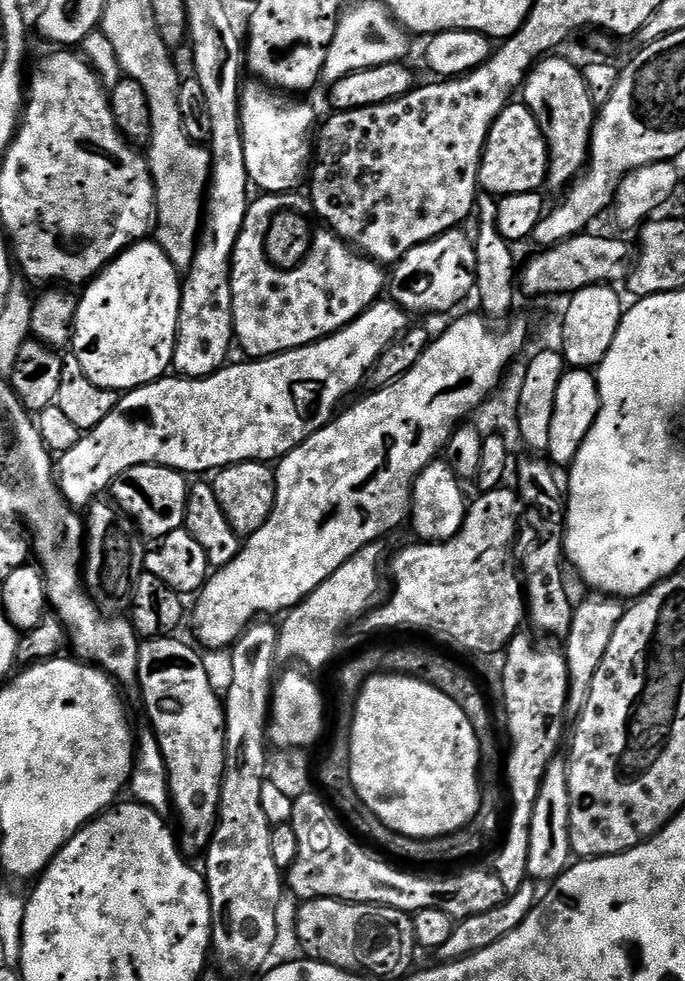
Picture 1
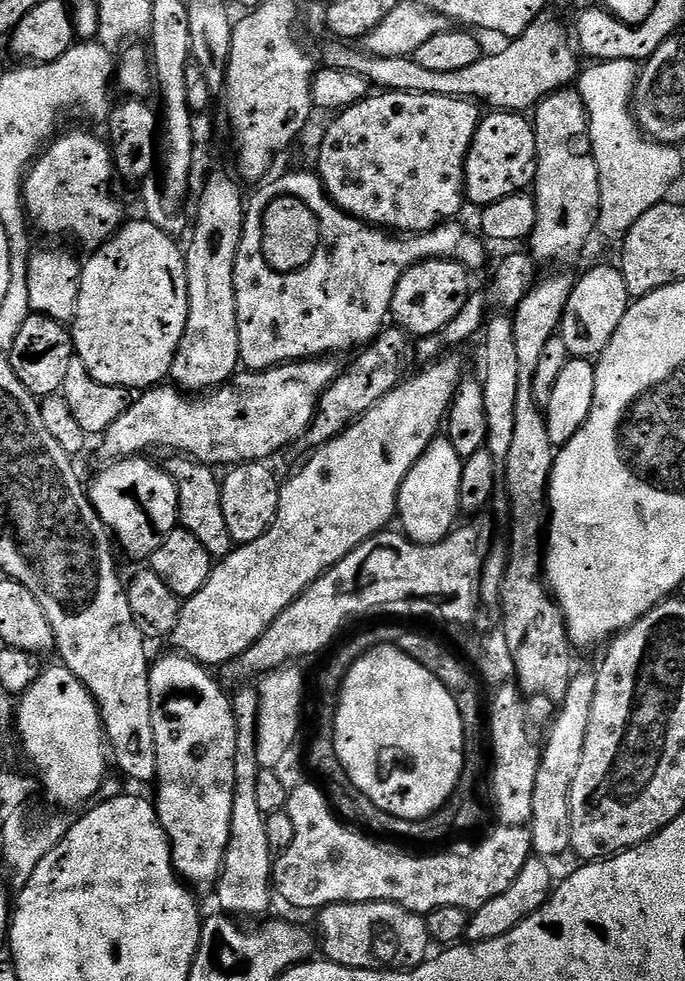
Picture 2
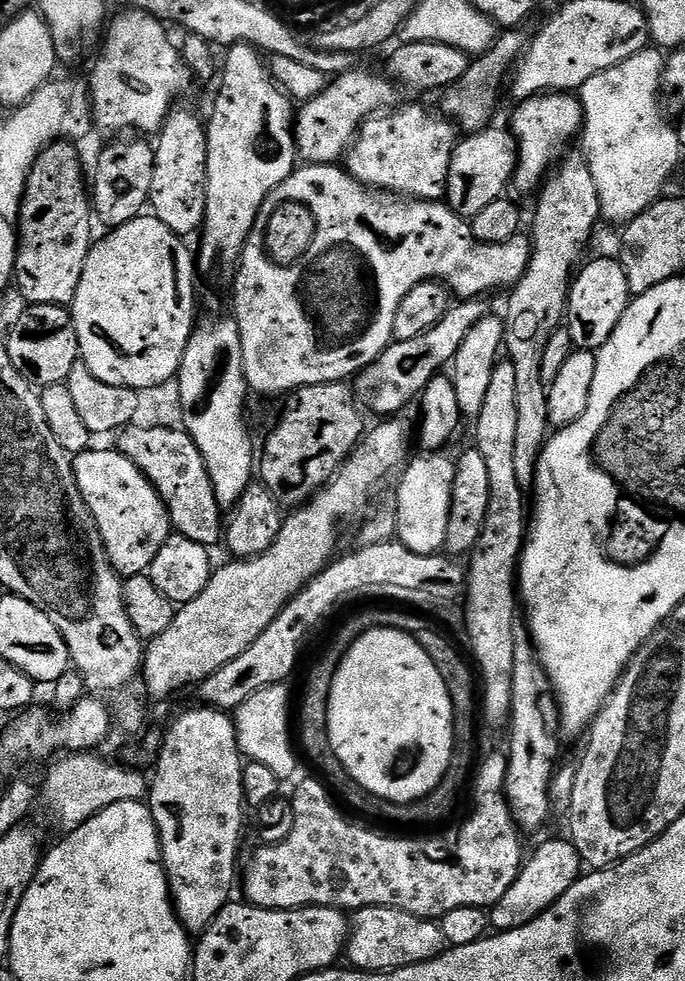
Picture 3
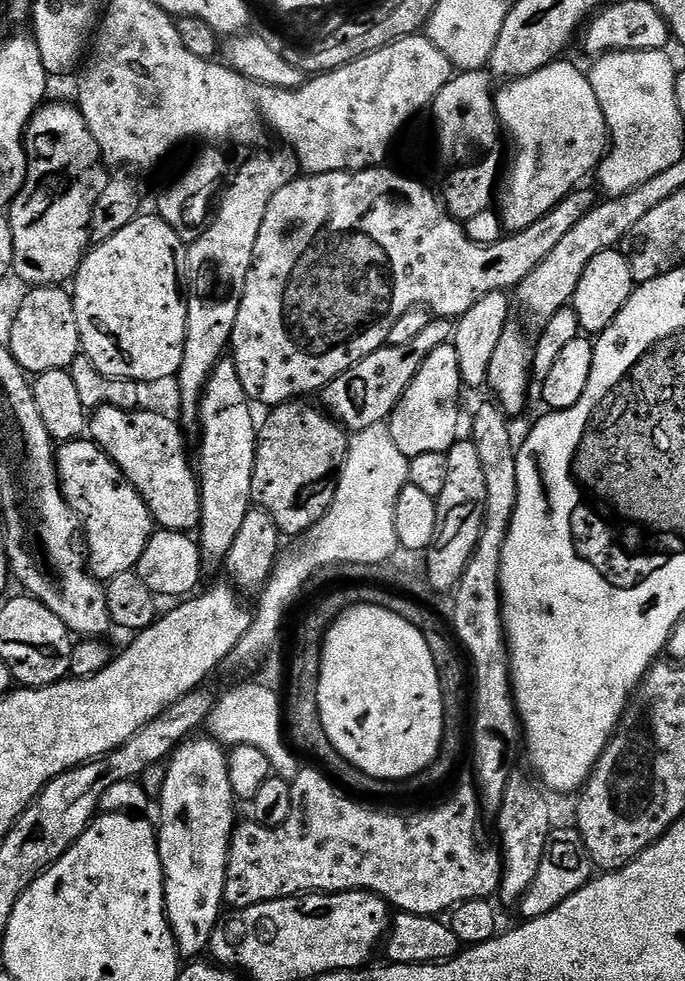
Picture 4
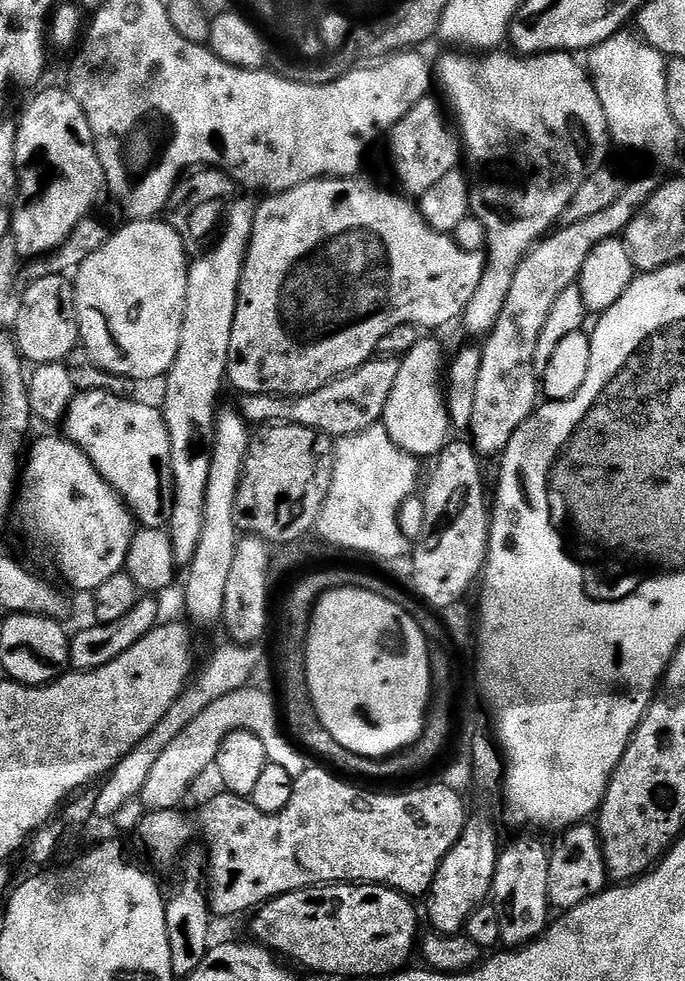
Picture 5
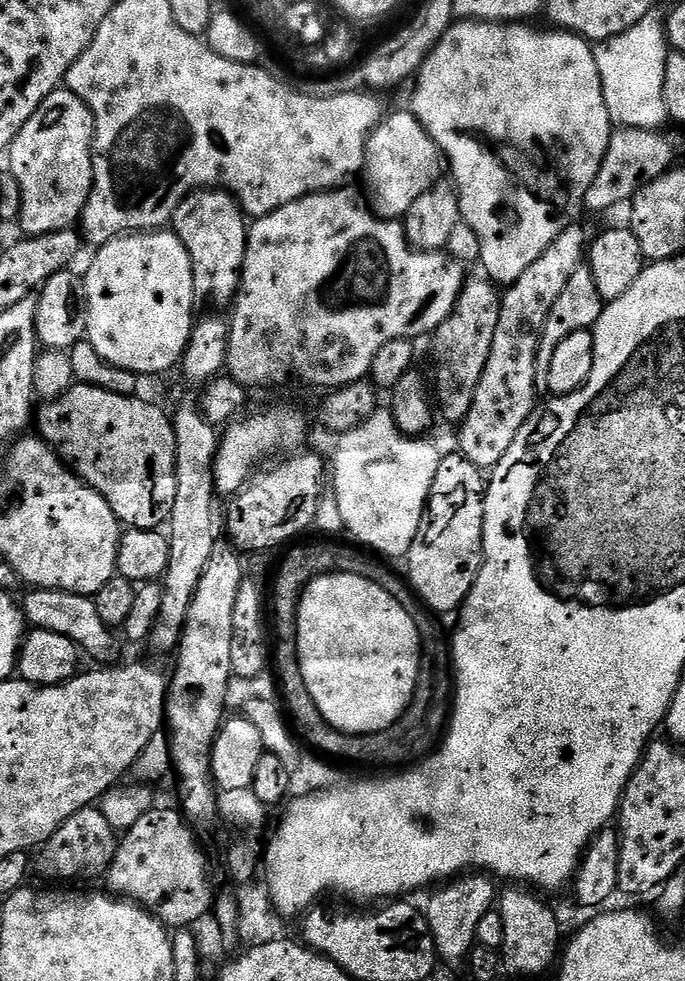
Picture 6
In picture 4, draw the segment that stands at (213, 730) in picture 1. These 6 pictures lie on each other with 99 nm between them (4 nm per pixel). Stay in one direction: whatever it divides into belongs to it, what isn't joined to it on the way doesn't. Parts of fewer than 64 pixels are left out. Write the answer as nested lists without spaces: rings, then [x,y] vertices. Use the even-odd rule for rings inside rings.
[[[189,738],[172,753],[164,768],[164,781],[162,782],[162,790],[158,797],[158,808],[160,804],[160,824],[158,820],[158,843],[160,845],[160,861],[162,862],[162,870],[164,871],[164,912],[168,916],[168,925],[172,931],[172,937],[176,939],[176,950],[184,958],[200,958],[200,956],[209,951],[212,935],[216,929],[216,925],[222,919],[222,911],[225,907],[224,887],[226,886],[226,866],[228,865],[228,851],[230,850],[230,842],[232,841],[232,830],[238,823],[236,817],[236,808],[238,801],[236,795],[232,793],[230,786],[230,774],[228,773],[228,758],[225,749],[217,744],[211,738],[205,740],[196,740],[197,738]]]

